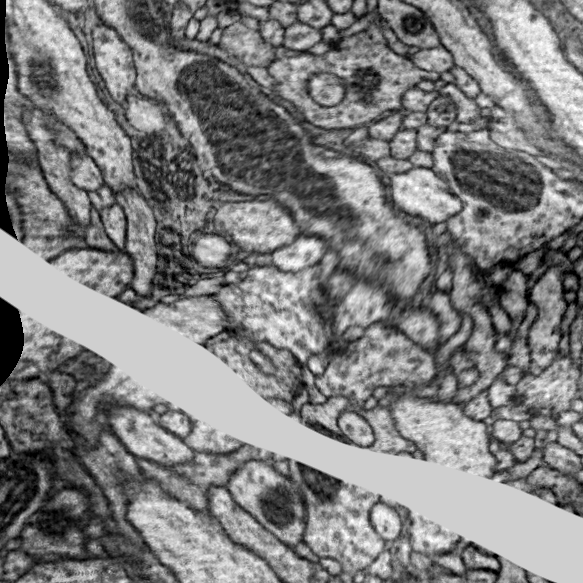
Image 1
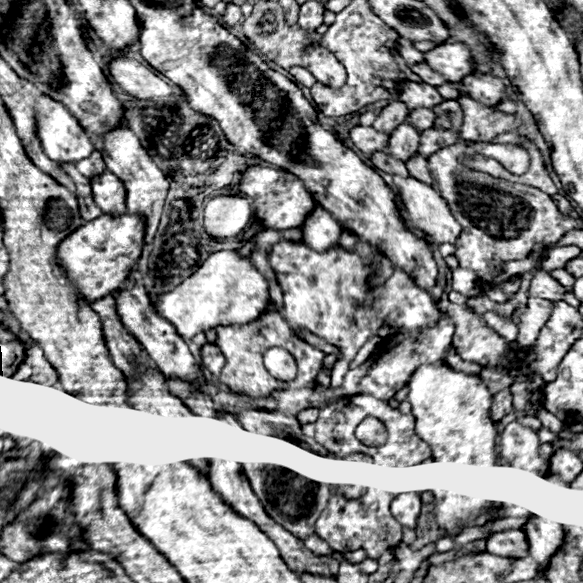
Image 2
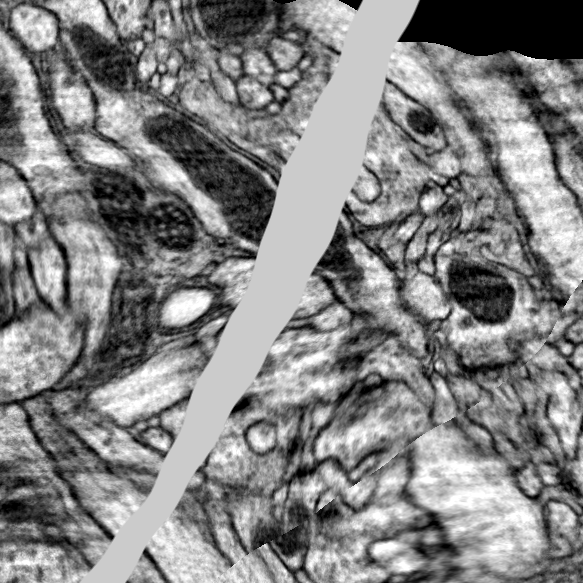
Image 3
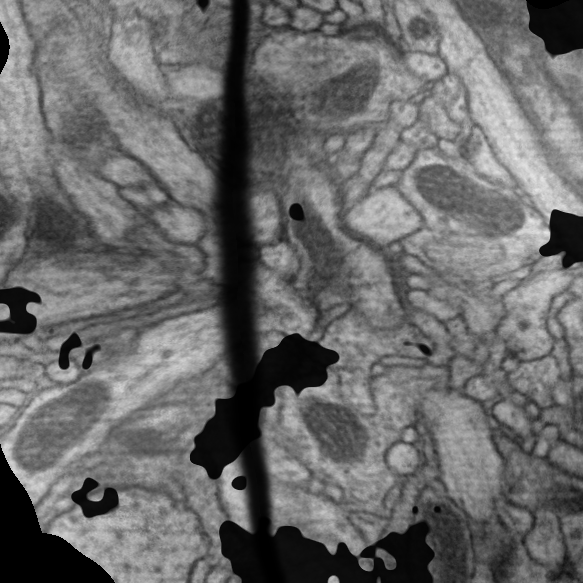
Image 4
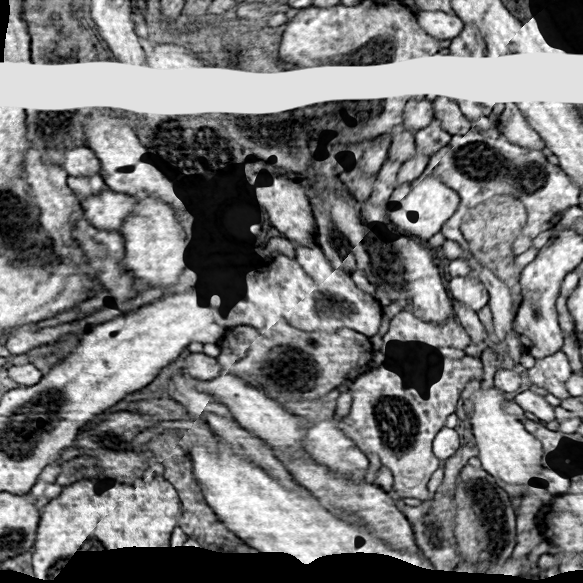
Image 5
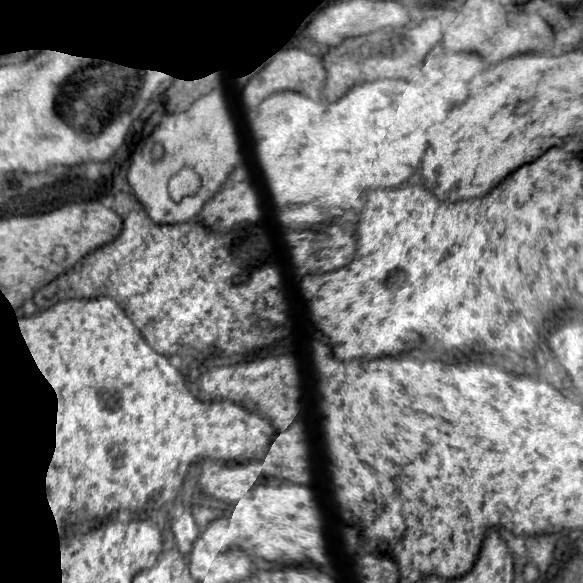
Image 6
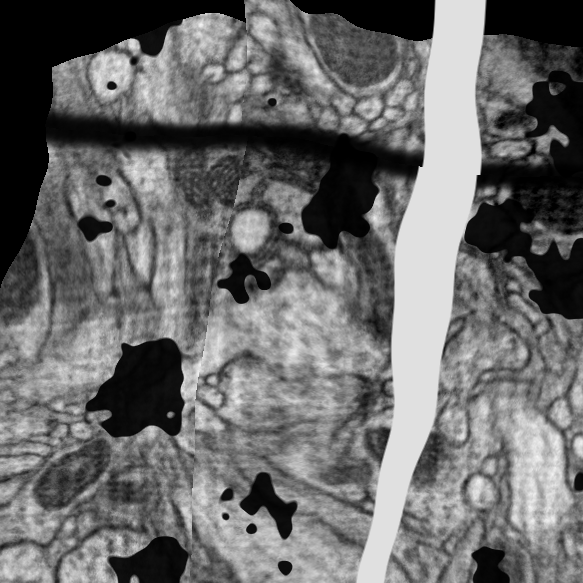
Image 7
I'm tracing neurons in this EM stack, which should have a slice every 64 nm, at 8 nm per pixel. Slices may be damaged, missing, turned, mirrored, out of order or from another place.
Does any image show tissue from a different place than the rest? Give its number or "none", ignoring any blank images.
6

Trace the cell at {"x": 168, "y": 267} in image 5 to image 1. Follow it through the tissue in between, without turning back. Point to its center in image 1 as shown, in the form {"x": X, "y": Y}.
{"x": 141, "y": 222}

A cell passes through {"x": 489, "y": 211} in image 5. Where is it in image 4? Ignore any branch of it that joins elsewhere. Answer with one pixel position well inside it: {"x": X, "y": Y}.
{"x": 462, "y": 253}

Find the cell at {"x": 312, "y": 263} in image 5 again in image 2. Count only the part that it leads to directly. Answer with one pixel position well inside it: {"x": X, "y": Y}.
{"x": 321, "y": 230}

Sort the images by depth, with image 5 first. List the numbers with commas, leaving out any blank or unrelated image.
5, 4, 7, 1, 3, 2

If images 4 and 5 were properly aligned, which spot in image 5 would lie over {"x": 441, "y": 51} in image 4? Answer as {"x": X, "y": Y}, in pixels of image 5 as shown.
{"x": 455, "y": 7}

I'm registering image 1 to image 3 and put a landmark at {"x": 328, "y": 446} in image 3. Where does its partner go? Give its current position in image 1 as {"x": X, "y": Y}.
{"x": 331, "y": 386}

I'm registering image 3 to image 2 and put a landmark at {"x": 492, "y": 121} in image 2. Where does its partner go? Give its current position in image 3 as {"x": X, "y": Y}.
{"x": 480, "y": 209}

